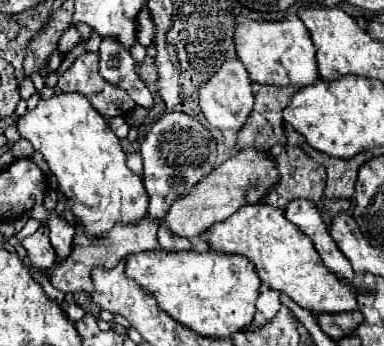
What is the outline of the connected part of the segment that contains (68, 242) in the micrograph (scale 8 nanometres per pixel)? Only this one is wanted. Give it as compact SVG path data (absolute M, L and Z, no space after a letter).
M34 207L30 211L32 211L30 217L42 221L50 229L50 243L52 243L52 247L56 251L56 263L64 261L72 251L74 227L66 219L58 217L56 213L48 213L44 207Z

